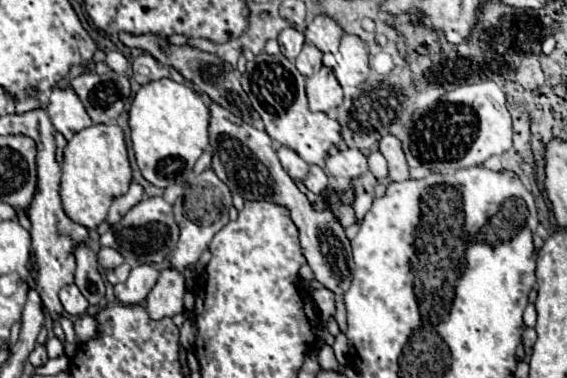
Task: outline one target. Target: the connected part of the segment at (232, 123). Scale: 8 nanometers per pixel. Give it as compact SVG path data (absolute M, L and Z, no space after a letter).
M211 104L209 142L215 150L215 174L229 186L233 194L239 194L243 200L265 200L285 206L293 224L299 228L303 256L307 258L315 280L319 280L325 288L333 290L337 296L343 296L351 286L351 240L347 238L339 216L333 210L317 210L311 200L297 188L295 180L285 174L277 154L271 148L271 138L267 136L267 132L261 132L255 126L233 116L229 110Z

